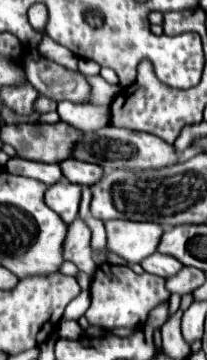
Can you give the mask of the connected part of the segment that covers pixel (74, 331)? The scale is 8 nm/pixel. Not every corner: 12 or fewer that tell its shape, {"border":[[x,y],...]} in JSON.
{"border":[[60,321],[58,335],[76,339],[82,335],[78,321]]}

